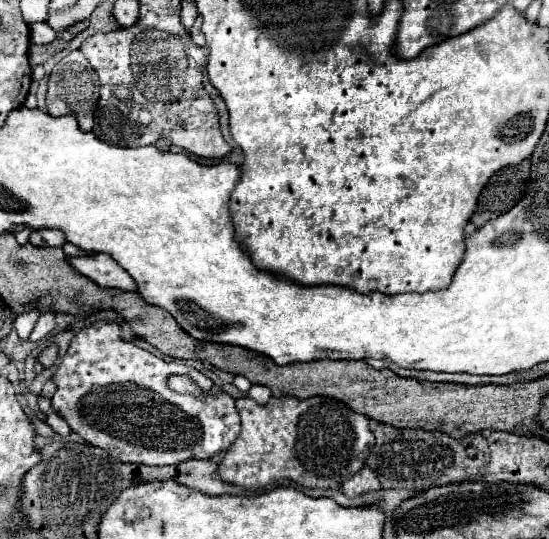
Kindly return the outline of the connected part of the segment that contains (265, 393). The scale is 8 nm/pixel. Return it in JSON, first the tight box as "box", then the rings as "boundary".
{"box":[248,385,270,405],"boundary":[[[252,385],[252,389],[248,391],[248,397],[254,399],[258,405],[266,405],[270,399],[270,389],[264,385]]]}

